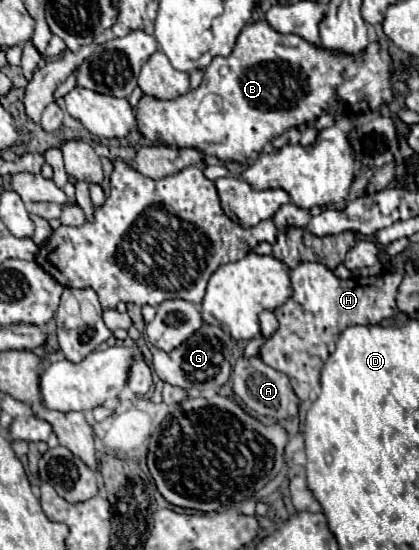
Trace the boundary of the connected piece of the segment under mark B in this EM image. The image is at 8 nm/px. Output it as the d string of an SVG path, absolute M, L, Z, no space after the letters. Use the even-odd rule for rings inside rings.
M265 20L251 22L241 30L231 54L227 58L223 56L213 58L209 68L205 68L203 82L197 90L189 90L187 94L177 96L175 100L159 100L143 94L143 98L135 106L137 128L143 134L143 138L151 142L161 142L177 148L197 148L203 154L217 156L220 160L245 162L249 156L263 152L265 144L271 138L283 134L293 126L301 126L315 120L323 110L331 110L333 114L341 108L351 112L359 110L375 112L379 110L381 104L389 102L393 98L389 82L389 66L385 60L381 60L379 50L381 50L379 42L371 42L369 50L365 50L365 62L349 62L349 58L333 58L333 54L305 42L299 36L279 34ZM207 94L217 94L221 98L221 104L211 114L197 114L201 100Z

